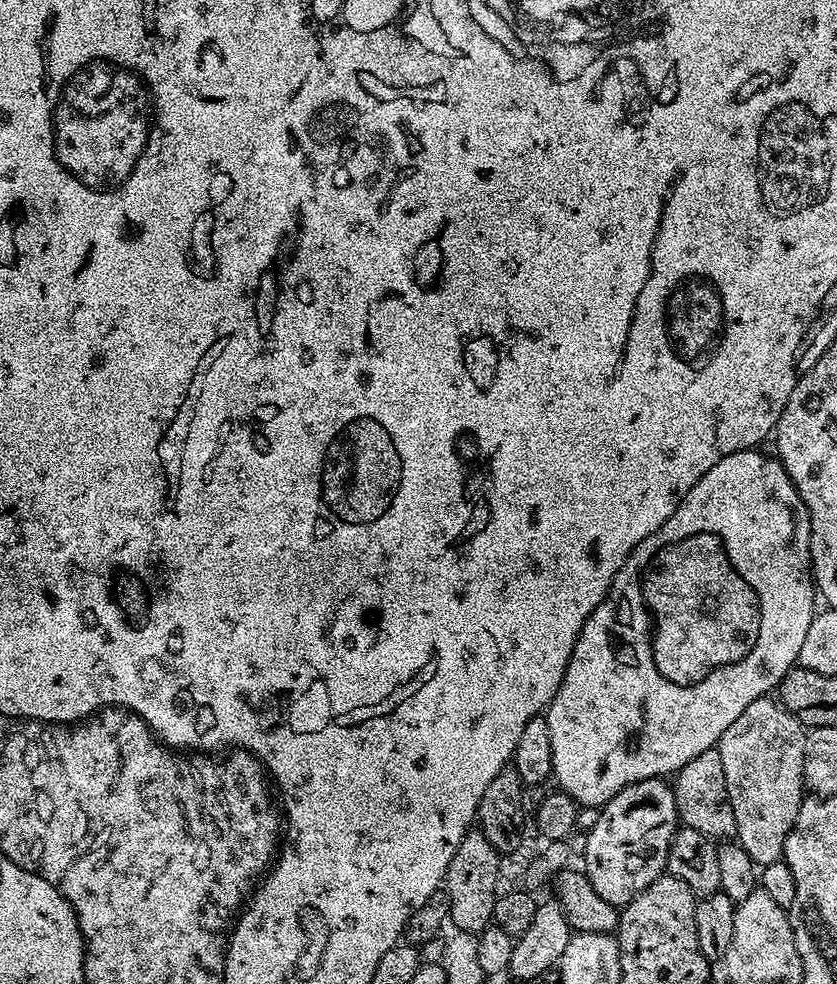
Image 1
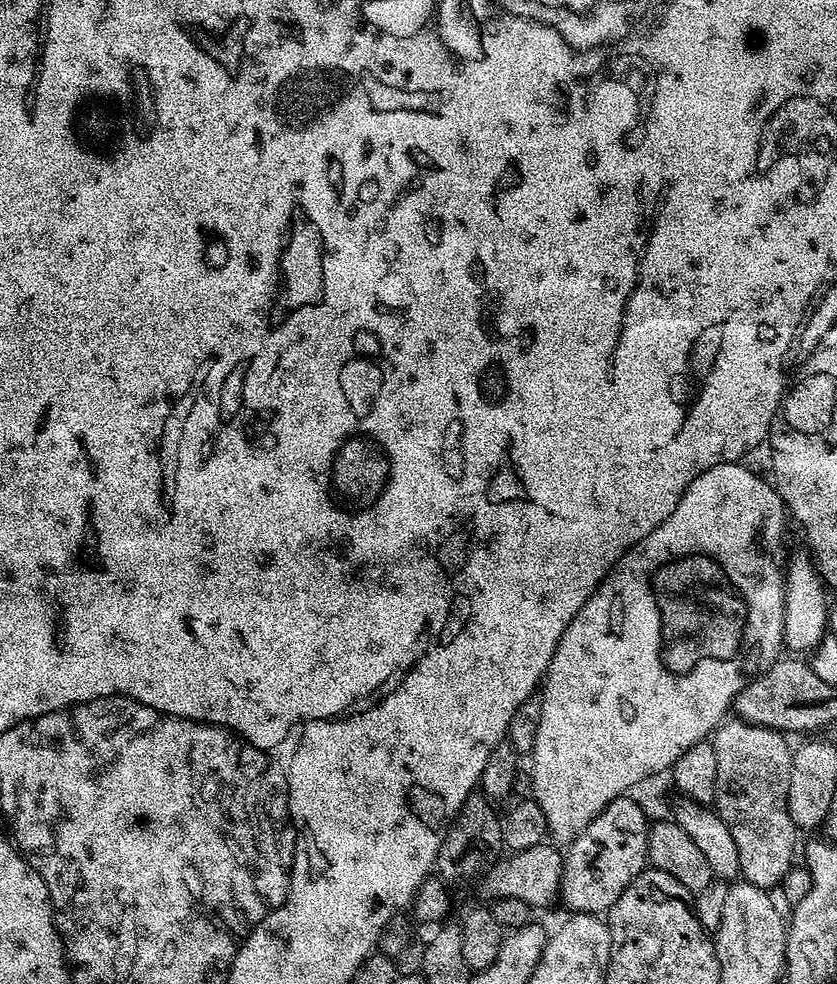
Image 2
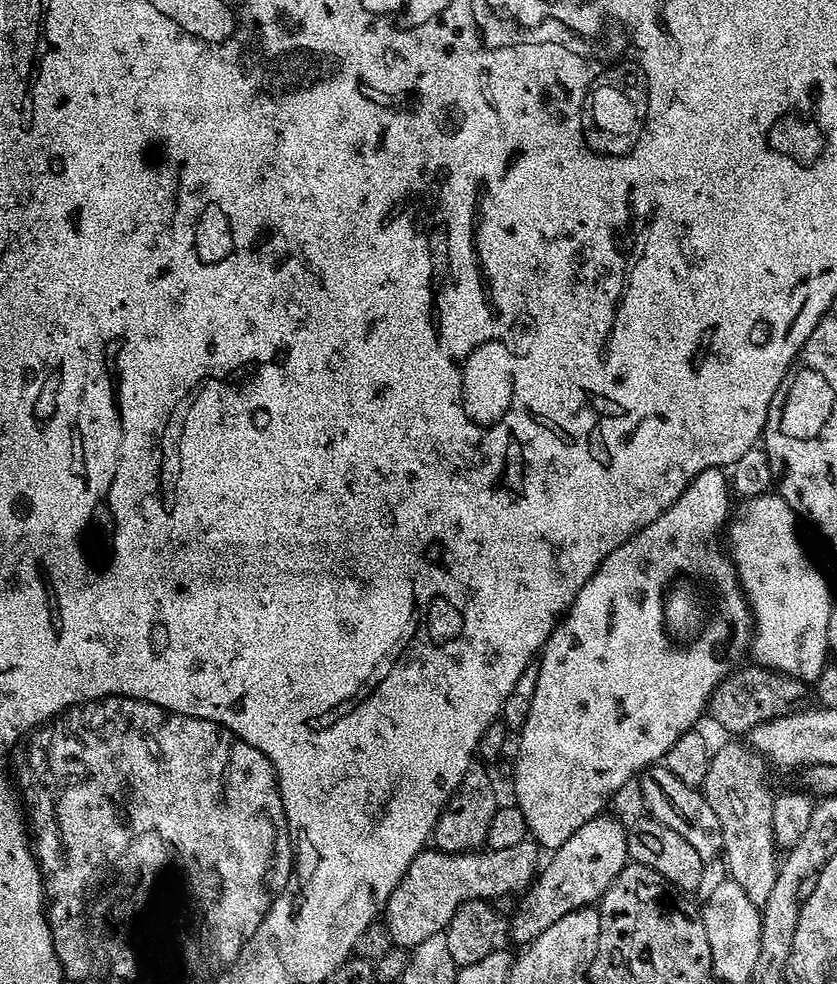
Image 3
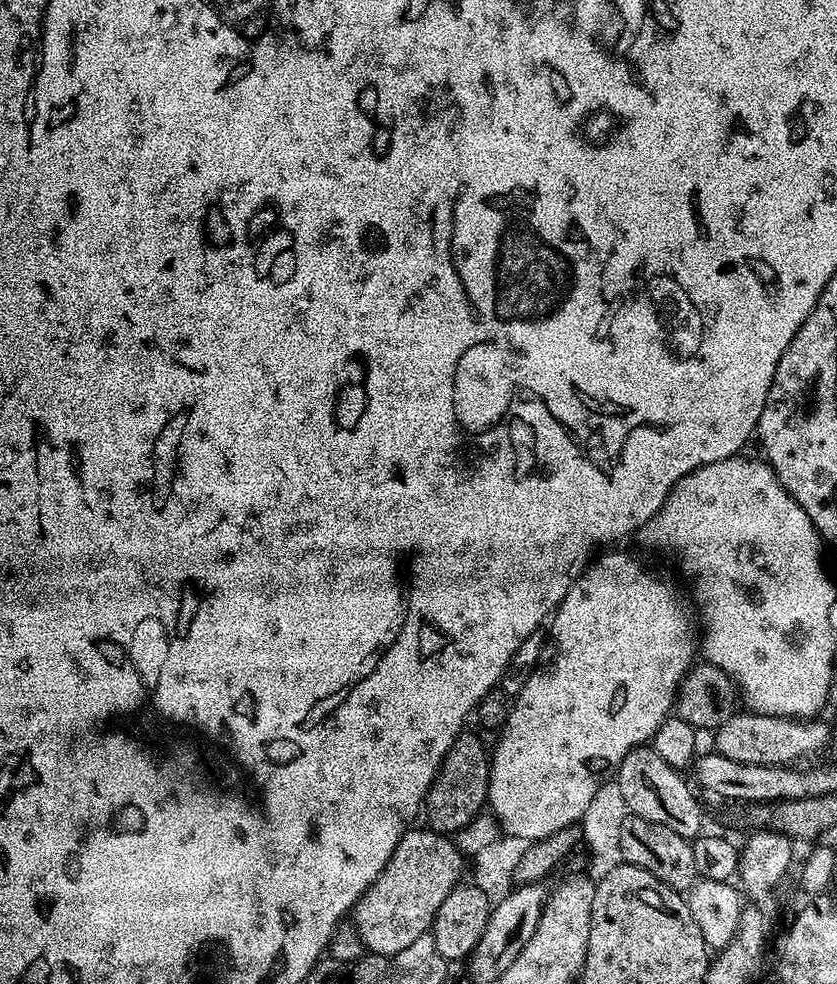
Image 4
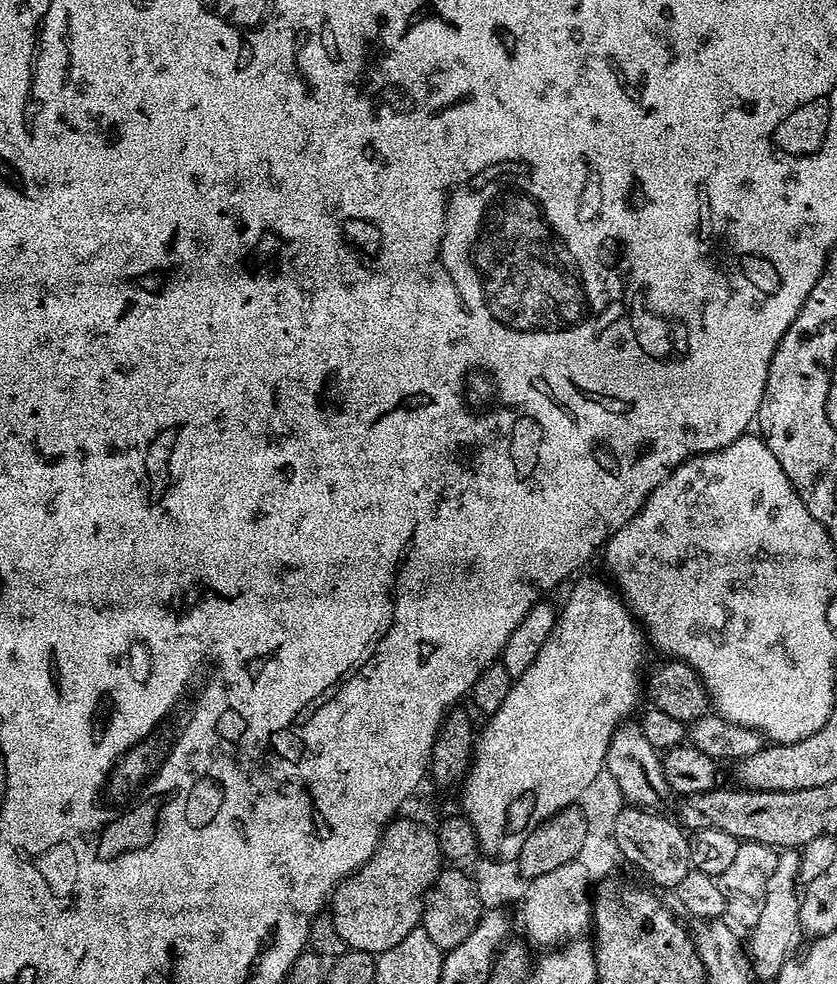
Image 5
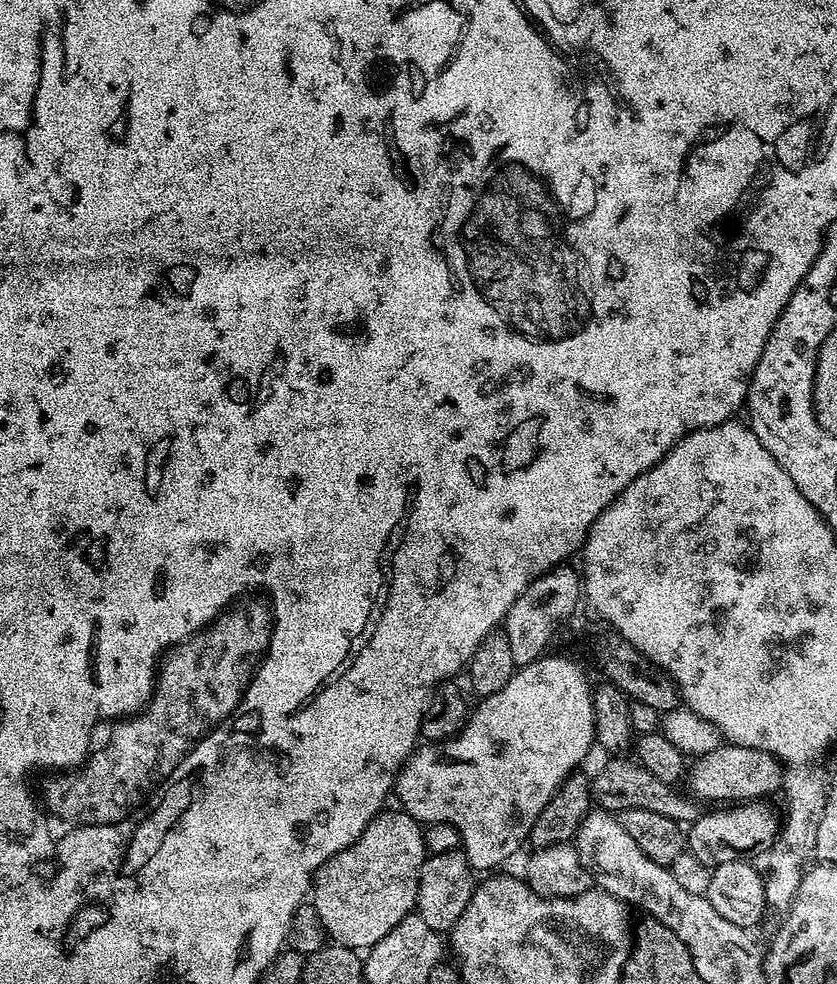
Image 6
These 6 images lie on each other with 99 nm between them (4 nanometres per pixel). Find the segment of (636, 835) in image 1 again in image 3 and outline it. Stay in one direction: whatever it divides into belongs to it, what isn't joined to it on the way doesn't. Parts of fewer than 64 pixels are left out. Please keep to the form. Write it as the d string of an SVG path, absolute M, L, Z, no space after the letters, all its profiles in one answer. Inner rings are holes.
M612 814L596 816L578 830L574 830L574 834L570 834L570 838L566 838L566 842L562 842L562 846L555 848L549 855L552 856L549 860L547 857L546 863L539 869L532 887L519 897L520 905L517 906L516 913L512 916L512 925L509 928L507 925L507 935L508 932L512 935L514 943L520 944L519 946L530 946L543 932L550 930L550 926L554 926L554 922L558 922L558 918L562 918L578 908L595 905L606 894L610 882L614 882L614 878L618 878L618 874L630 862L628 833L625 825L622 826L619 822L621 823Z

